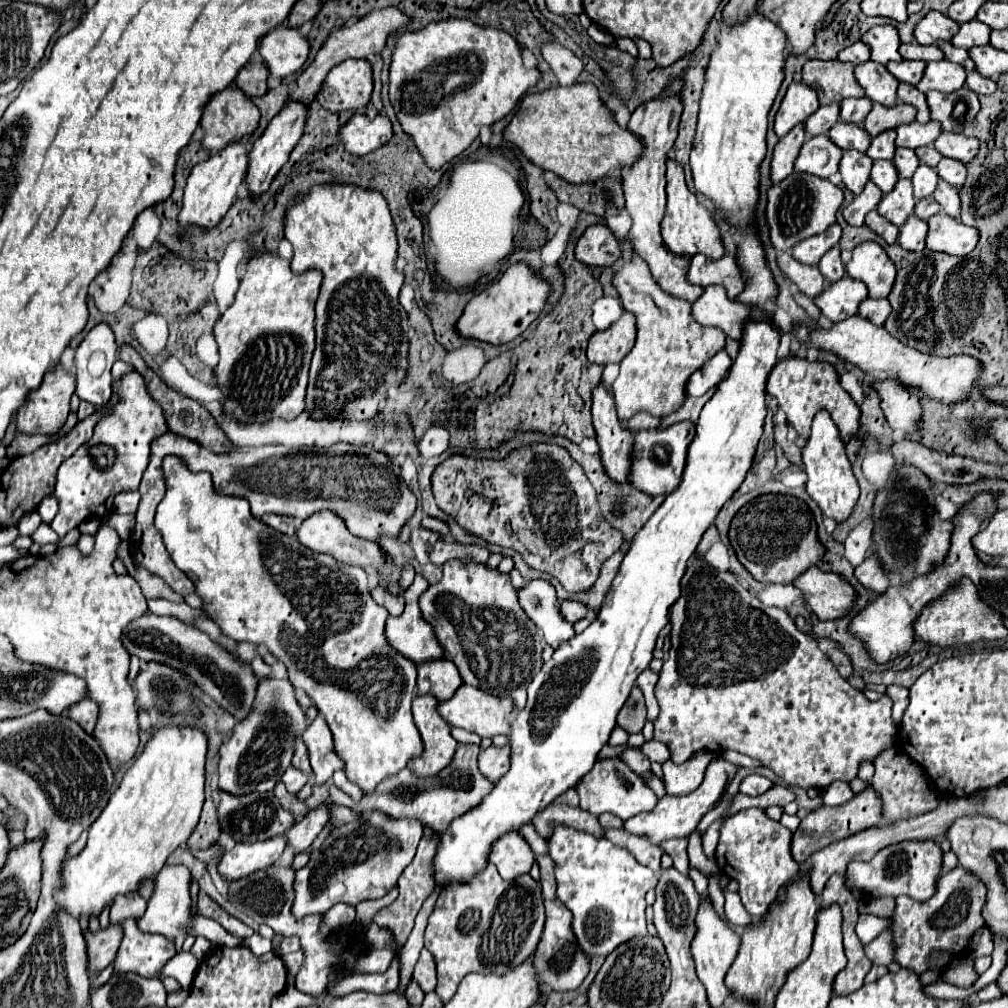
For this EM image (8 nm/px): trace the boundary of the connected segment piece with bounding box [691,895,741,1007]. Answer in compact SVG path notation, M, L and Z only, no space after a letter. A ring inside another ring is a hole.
M701 897L701 903L699 903L699 909L697 909L697 917L695 917L695 937L691 941L691 955L693 955L693 961L695 961L695 967L697 967L697 977L699 981L705 985L707 989L707 999L711 1003L711 1007L719 1007L727 997L729 997L729 991L725 989L725 973L729 969L729 965L733 963L735 955L737 955L737 949L739 949L739 943L741 943L741 937L733 931L731 923L727 919L723 919L715 907L713 907L713 901L711 897Z

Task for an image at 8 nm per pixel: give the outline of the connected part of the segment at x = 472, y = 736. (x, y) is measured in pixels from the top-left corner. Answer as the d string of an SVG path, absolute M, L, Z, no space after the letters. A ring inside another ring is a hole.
M453 727L451 733L453 733L453 737L455 737L459 743L475 743L475 745L481 743L481 737L479 737L477 733L469 733L469 731L457 729L457 727Z

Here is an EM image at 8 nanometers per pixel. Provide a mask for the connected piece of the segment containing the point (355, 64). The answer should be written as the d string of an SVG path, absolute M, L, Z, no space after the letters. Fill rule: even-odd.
M349 59L335 65L321 91L317 93L319 103L329 111L359 109L365 107L373 93L373 69L367 59Z

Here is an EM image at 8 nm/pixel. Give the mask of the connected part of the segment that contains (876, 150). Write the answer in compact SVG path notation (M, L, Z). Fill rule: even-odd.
M893 129L877 135L871 141L871 147L867 149L867 155L871 159L891 159L893 153L895 153L895 137L897 137L897 133Z

